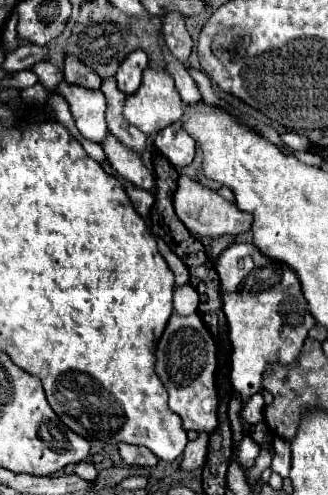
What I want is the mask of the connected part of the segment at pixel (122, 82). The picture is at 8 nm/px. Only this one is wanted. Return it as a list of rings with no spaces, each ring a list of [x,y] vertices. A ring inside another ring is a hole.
[[[137,49],[135,53],[129,53],[127,59],[123,61],[123,65],[119,65],[119,69],[117,69],[117,75],[115,75],[117,87],[125,95],[133,95],[143,81],[143,71],[147,69],[147,65],[149,65],[147,55],[141,49]]]

